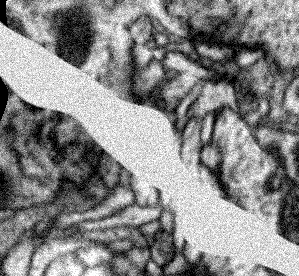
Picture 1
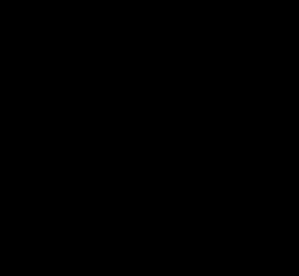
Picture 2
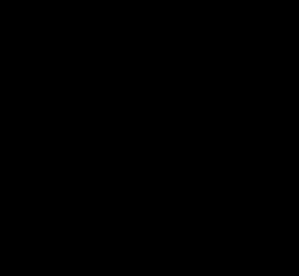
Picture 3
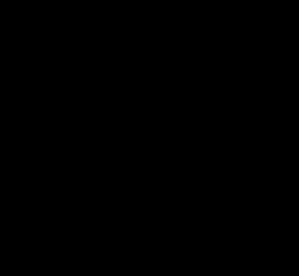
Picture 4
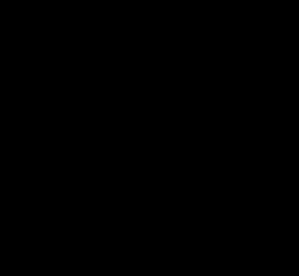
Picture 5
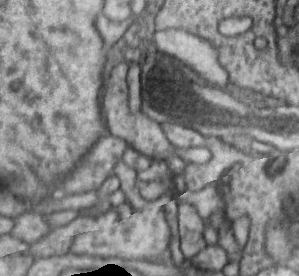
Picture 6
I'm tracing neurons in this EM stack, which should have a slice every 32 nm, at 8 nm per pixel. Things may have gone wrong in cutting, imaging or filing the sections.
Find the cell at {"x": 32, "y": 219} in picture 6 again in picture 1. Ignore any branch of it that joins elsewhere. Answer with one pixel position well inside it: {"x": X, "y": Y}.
{"x": 94, "y": 256}

